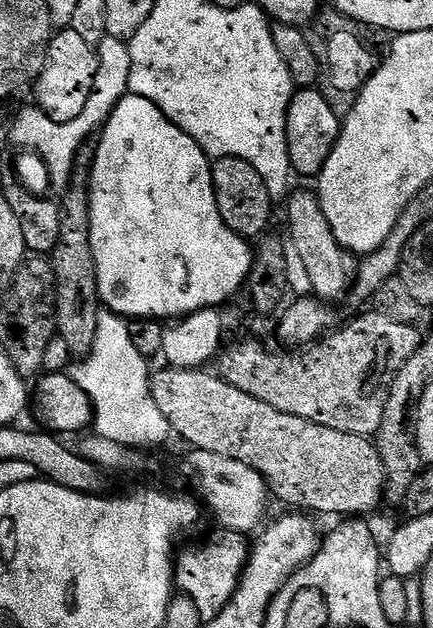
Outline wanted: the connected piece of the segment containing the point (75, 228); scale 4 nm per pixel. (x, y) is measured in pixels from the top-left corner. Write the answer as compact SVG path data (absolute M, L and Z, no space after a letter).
M91 144L80 146L80 152L76 155L76 169L73 172L72 183L68 186L68 192L63 194L60 206L60 226L58 227L58 247L50 254L52 263L52 277L54 278L54 296L56 298L56 331L58 336L66 339L66 347L70 347L73 358L83 359L88 356L94 347L94 335L98 335L98 315L102 312L102 302L98 291L98 271L94 263L94 247L90 243L90 177L87 172L91 170L94 160L94 149Z

